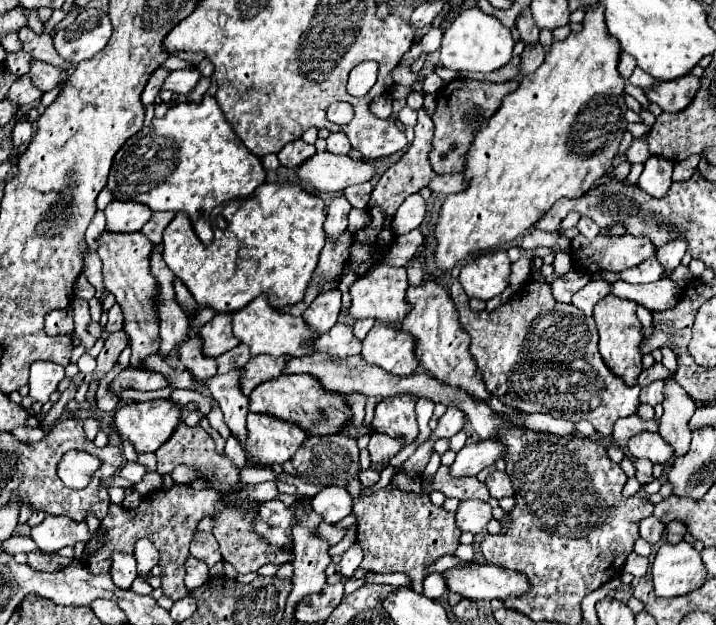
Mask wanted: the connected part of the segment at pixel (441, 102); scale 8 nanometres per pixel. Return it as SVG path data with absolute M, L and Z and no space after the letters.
M454 79L452 83L446 83L436 93L436 111L432 115L436 133L432 139L430 163L438 175L464 171L464 157L466 157L476 133L498 111L504 97L514 93L516 89L518 89L518 81L492 83L492 81L474 81L474 79Z

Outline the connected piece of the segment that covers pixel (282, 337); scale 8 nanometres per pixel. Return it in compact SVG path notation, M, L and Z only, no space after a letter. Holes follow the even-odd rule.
M258 295L254 301L250 301L246 307L242 307L242 311L234 311L232 313L232 329L234 329L234 337L240 339L240 343L250 347L250 355L272 355L272 357L280 357L280 355L292 355L292 357L302 357L302 355L312 355L312 343L314 343L314 333L308 329L308 325L304 323L302 317L294 317L290 313L280 313L278 309L274 309L266 295ZM308 341L308 349L302 349L300 343Z

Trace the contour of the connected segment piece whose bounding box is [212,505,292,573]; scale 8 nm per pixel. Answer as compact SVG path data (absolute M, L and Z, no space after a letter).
M242 505L234 511L222 511L216 515L216 527L214 527L214 537L216 541L220 543L220 551L222 551L222 557L232 563L236 567L238 573L252 573L252 571L258 571L258 567L262 567L264 563L286 563L290 561L292 553L290 551L278 551L270 545L266 545L258 535L252 533L252 521L254 521L254 515L246 515L246 507L248 505Z

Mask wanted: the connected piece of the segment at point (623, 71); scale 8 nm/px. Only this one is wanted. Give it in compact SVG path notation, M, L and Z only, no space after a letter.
M622 51L622 53L620 53L620 61L618 61L618 71L620 71L620 75L622 75L624 79L628 79L628 77L632 75L634 67L636 67L636 61L634 61L626 51Z

